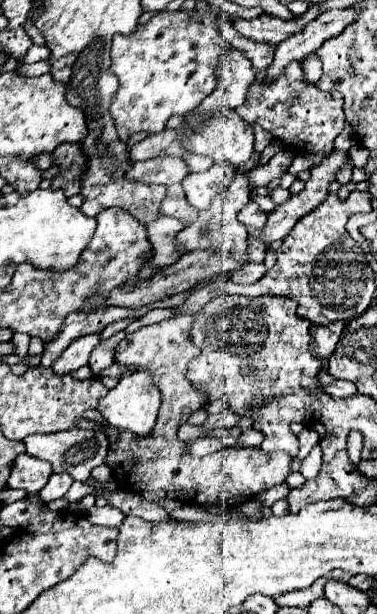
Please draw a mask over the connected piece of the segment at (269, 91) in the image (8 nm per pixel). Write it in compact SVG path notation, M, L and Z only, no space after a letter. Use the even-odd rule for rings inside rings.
M218 19L218 31L226 41L232 39L232 45L236 49L242 49L246 53L246 57L256 65L256 71L258 71L256 85L252 85L252 93L248 93L246 105L236 109L236 113L246 123L250 123L250 125L256 123L262 129L270 131L276 139L282 139L288 147L296 147L298 151L308 151L308 153L332 153L334 139L344 129L344 111L342 111L344 101L340 101L340 95L324 93L324 91L316 89L316 85L308 83L304 79L300 61L294 61L292 65L288 65L288 69L276 81L272 81L270 85L264 85L262 83L264 69L272 63L274 47L244 39L242 35L238 35L238 31L232 27L232 23L228 23L224 19ZM228 33L234 33L234 35L228 37Z

